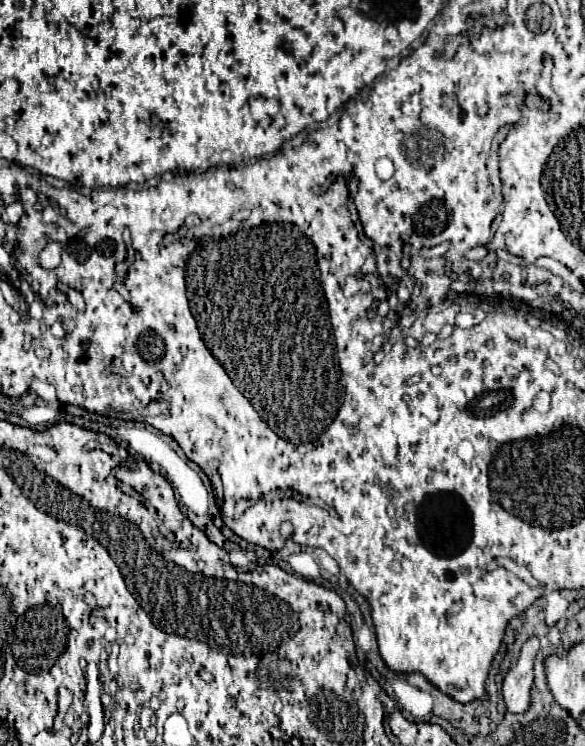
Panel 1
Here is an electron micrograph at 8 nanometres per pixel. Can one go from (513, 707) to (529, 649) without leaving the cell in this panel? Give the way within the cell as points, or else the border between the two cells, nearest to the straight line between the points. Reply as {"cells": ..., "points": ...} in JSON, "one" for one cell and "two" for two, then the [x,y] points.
{"cells":"one","points":[[514,674]]}

